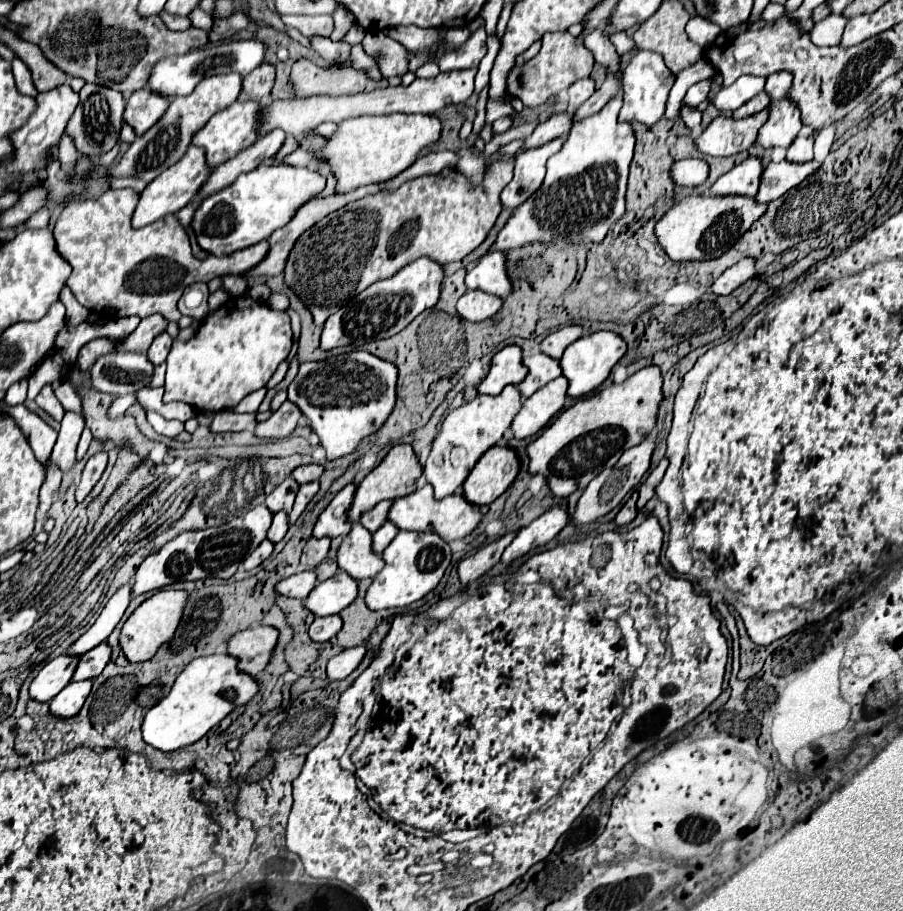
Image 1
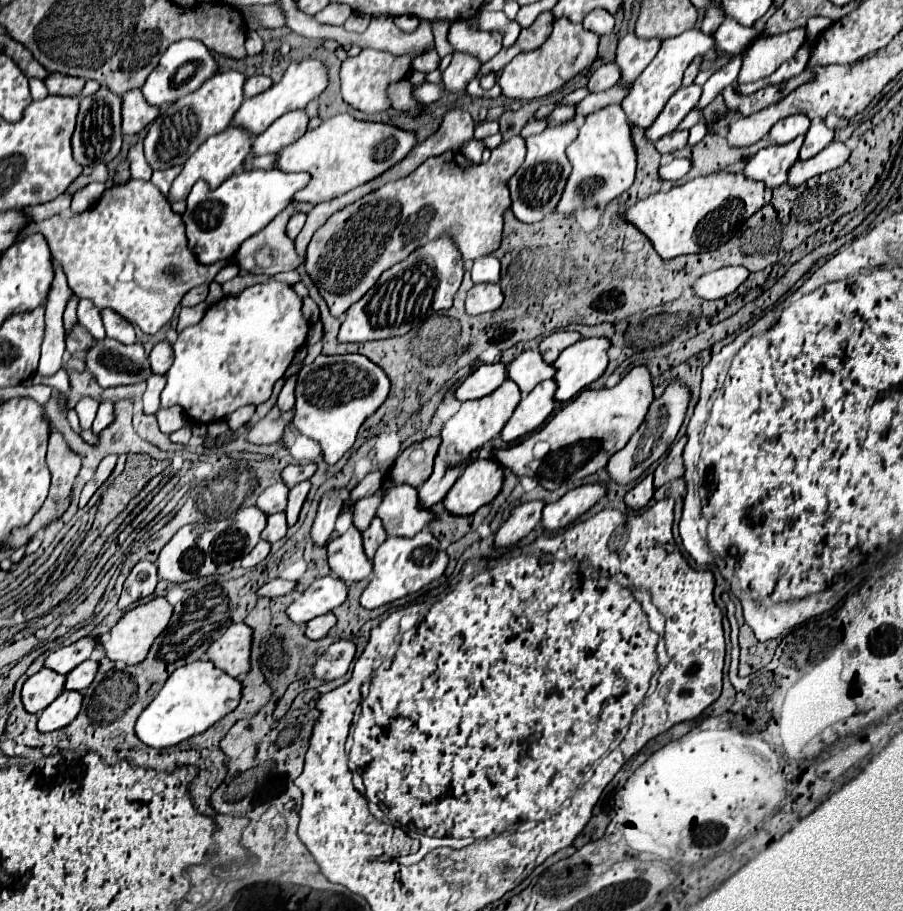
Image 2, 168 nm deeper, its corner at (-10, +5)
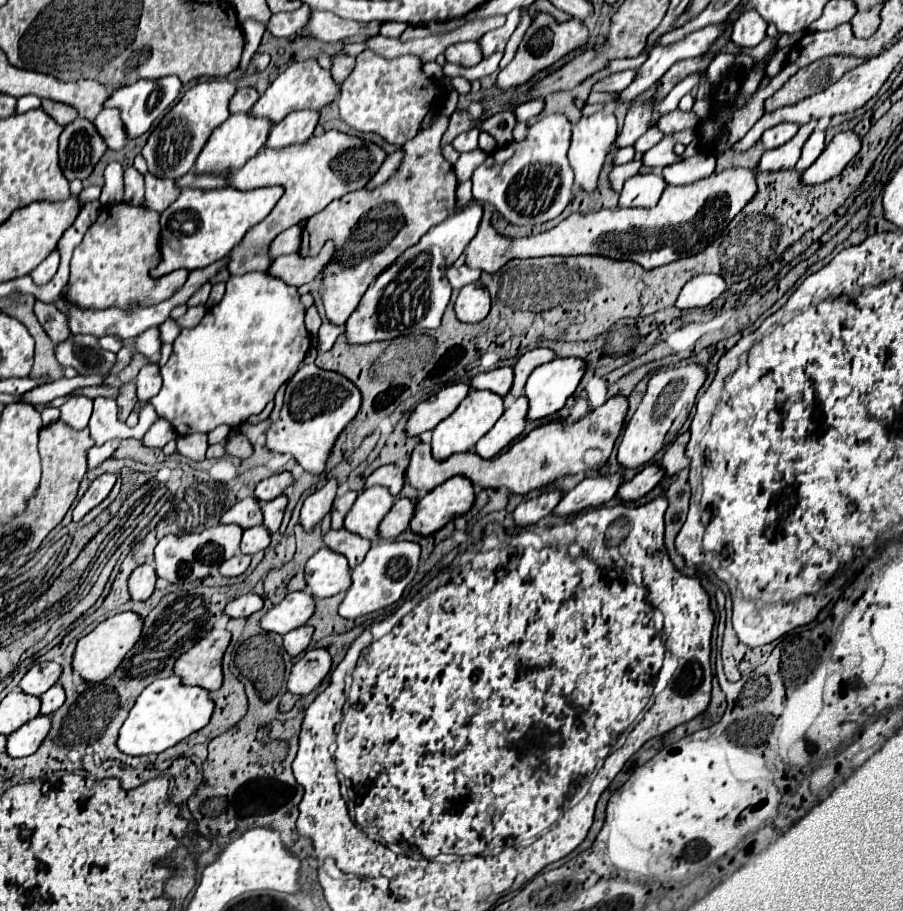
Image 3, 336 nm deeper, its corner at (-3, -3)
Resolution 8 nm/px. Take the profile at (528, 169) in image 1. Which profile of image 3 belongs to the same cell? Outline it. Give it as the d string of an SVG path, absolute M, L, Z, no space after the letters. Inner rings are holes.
M550 114L550 116L536 120L534 124L530 124L524 140L520 140L520 142L512 140L504 148L498 148L492 154L488 154L488 158L480 166L476 166L476 170L472 172L472 178L470 178L474 198L490 204L510 224L516 224L516 226L536 226L536 224L544 224L544 222L556 218L568 206L568 202L572 198L574 174L572 174L572 168L566 158L568 146L570 146L570 120L564 114Z

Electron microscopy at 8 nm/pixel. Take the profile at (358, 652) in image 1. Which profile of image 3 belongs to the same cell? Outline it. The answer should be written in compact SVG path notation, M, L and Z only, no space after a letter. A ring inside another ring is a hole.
M324 648L306 650L304 656L292 666L288 676L288 692L306 696L310 694L330 672L330 654Z

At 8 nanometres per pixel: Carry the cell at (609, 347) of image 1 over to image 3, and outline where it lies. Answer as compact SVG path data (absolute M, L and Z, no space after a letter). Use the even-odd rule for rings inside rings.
M554 358L534 368L524 386L524 396L528 398L526 420L542 420L556 414L578 388L584 368L584 360L574 358Z

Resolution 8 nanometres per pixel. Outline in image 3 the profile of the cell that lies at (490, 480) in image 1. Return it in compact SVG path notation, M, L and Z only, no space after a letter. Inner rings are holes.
M454 476L416 502L410 530L418 536L430 536L442 526L446 526L446 522L468 512L472 502L472 484L462 476Z

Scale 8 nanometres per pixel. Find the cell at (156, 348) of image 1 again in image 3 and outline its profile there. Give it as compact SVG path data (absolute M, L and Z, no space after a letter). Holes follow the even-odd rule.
M146 364L136 378L136 396L140 402L148 402L150 398L154 398L158 394L162 386L162 378L160 378L160 366L158 364Z

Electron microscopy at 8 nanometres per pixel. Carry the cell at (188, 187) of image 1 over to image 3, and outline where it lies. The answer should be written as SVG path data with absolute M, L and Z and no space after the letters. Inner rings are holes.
M240 112L240 114L232 114L222 126L218 126L210 140L206 142L204 150L200 152L198 160L196 160L196 170L202 174L222 174L228 168L240 168L244 166L266 142L270 128L274 126L272 120L266 118L256 118L252 114Z

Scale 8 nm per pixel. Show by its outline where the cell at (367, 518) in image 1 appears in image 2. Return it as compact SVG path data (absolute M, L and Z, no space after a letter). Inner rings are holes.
M375 492L373 496L367 496L367 498L359 500L357 508L355 508L355 514L353 514L353 524L361 530L369 528L371 520L377 516L377 508L379 508L381 500L383 500L381 492Z

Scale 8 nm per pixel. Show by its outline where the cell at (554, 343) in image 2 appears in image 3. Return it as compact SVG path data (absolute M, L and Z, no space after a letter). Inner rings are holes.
M534 348L534 350L528 350L516 364L514 364L514 380L512 380L512 388L506 396L506 402L510 400L516 400L518 396L522 396L522 386L526 384L530 372L540 366L540 364L546 364L550 360L554 360L554 352L550 352L548 348Z

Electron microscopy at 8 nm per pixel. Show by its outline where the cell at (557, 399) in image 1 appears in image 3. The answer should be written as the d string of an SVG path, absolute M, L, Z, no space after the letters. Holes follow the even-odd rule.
M520 396L510 408L504 410L494 428L476 442L474 452L486 460L494 458L522 434L524 426L526 426L526 398Z

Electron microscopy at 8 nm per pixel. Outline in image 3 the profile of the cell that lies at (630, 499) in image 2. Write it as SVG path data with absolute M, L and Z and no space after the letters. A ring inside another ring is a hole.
M648 464L642 472L638 472L632 480L624 482L618 490L618 496L622 500L638 500L642 498L646 492L650 492L660 480L664 478L664 470L660 464Z

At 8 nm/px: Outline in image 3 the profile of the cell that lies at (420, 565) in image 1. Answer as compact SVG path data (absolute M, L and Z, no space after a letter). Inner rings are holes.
M396 540L396 542L372 544L366 558L352 570L352 584L338 608L338 614L342 618L358 618L398 602L404 588L412 582L418 570L418 558L420 558L420 546L416 542Z

